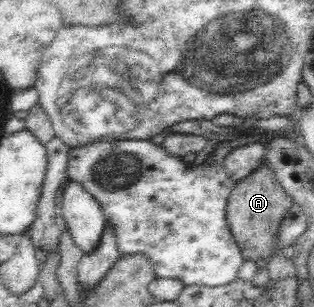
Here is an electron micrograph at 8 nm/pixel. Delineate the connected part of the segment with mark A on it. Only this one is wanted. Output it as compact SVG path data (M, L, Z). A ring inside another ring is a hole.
M266 161L245 180L235 183L227 204L226 221L230 235L239 247L243 262L269 261L281 253L281 243L277 243L277 232L279 224L283 222L293 203L292 198L277 182L275 173Z

